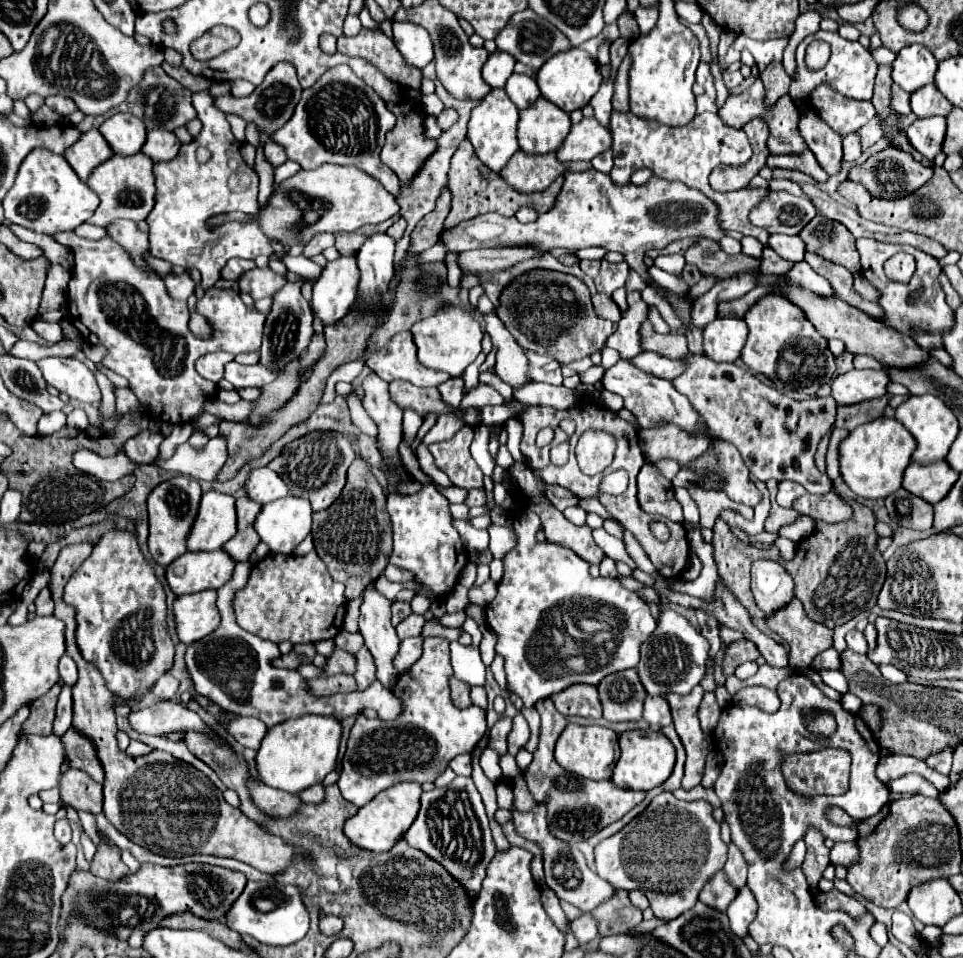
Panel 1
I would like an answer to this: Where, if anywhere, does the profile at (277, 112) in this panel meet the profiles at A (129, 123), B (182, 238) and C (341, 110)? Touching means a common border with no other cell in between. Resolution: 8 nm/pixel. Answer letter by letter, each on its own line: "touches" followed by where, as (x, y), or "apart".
A: apart
B: touches (217, 107)
C: touches (291, 115)

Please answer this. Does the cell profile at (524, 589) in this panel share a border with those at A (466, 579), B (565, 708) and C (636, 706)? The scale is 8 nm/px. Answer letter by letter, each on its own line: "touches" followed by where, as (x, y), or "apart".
A: apart
B: touches (572, 684)
C: touches (615, 672)

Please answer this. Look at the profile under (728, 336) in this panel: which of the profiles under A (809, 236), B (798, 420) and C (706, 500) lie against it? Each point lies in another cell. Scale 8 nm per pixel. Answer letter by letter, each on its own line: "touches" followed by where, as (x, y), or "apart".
A: apart
B: touches (715, 360)
C: apart

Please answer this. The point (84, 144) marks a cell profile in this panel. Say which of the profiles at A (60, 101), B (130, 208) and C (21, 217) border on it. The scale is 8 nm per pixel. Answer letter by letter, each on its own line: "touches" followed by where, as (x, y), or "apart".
A: apart
B: touches (97, 166)
C: touches (72, 168)

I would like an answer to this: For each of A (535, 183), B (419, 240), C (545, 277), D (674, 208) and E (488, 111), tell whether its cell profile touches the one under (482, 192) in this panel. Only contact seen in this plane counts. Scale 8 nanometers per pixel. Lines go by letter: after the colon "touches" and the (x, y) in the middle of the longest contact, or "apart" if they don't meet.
A: touches (526, 192)
B: touches (450, 206)
C: apart
D: touches (481, 215)
E: touches (479, 157)

